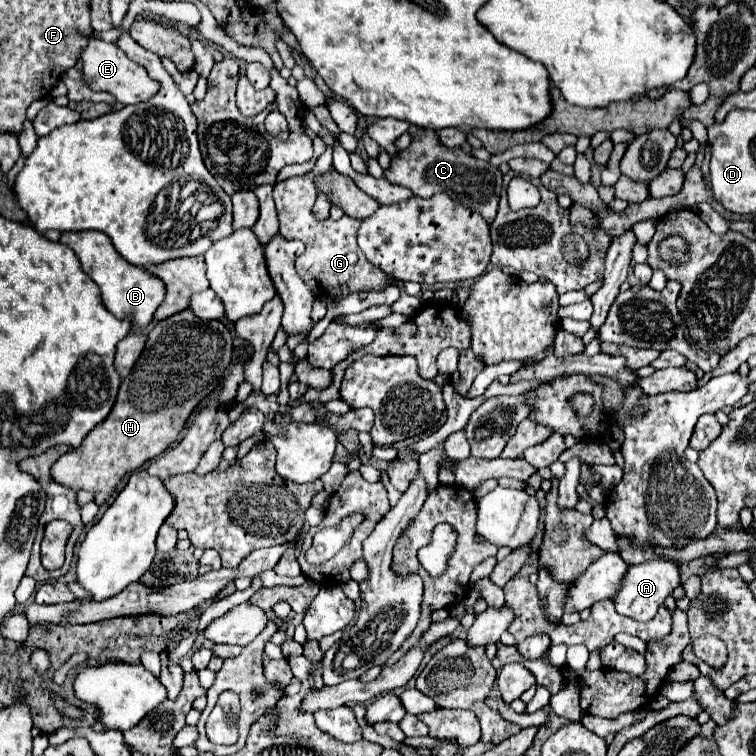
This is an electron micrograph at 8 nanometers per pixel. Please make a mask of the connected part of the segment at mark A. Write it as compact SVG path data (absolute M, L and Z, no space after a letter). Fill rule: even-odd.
M645 562L631 566L625 576L625 584L621 592L615 596L615 608L619 614L629 616L637 622L649 622L677 586L681 586L681 572L679 566L673 562Z

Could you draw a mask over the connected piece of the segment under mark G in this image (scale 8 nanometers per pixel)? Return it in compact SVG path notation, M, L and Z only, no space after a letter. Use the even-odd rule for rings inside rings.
M297 176L277 182L273 186L273 198L279 214L279 234L287 240L301 240L305 244L305 252L295 260L295 268L315 298L339 300L355 292L381 292L387 286L399 284L393 276L385 276L385 272L373 268L357 248L357 228L361 226L361 220L349 216L343 216L341 220L319 220L313 214L317 190L309 178Z

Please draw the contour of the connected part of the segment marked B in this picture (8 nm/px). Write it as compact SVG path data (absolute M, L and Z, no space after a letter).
M97 230L89 232L67 232L61 236L61 242L67 244L77 258L81 260L83 270L93 278L93 282L101 288L105 308L117 318L129 318L133 328L145 328L151 324L157 306L163 302L165 284L161 278L149 274L145 268L129 264L111 244L109 236Z

